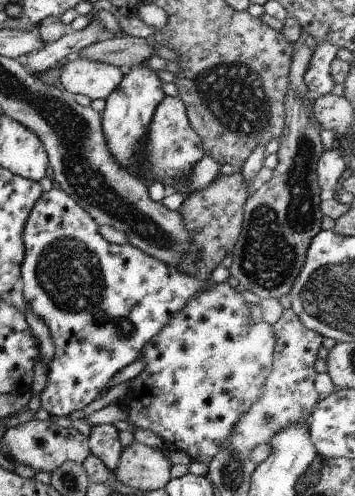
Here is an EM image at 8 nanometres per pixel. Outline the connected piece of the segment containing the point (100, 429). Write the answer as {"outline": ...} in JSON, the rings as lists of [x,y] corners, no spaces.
{"outline":[[[96,424],[91,427],[88,439],[91,453],[101,459],[111,473],[115,473],[123,450],[116,427],[112,424]]]}

